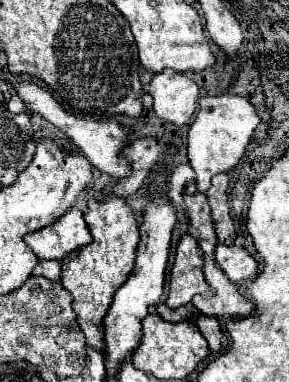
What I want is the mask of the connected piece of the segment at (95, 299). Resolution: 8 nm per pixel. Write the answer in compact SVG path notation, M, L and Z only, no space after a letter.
M106 195L106 199L90 199L84 221L92 233L92 243L76 251L76 257L62 259L62 279L60 283L74 297L74 311L78 313L78 325L86 335L86 345L104 351L104 325L102 319L108 313L116 289L128 279L134 269L136 249L140 243L140 225L136 221L136 211L122 199Z

